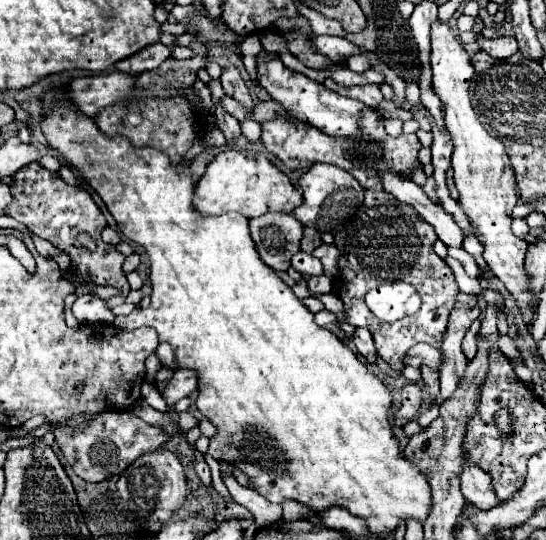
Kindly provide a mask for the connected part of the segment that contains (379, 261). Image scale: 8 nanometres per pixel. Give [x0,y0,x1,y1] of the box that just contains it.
[334,190,458,370]

